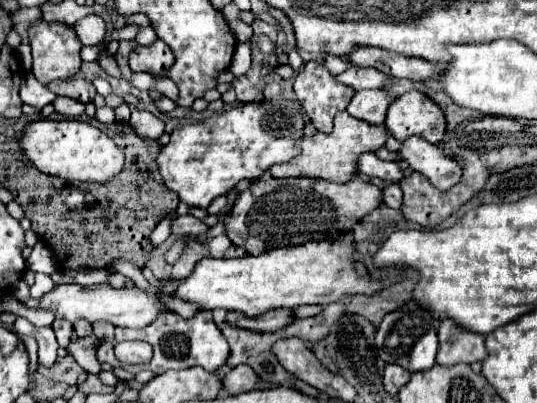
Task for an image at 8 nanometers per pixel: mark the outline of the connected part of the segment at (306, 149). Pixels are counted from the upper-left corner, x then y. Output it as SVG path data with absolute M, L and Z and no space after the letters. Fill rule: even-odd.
M340 111L334 117L334 131L332 133L316 131L314 135L304 135L298 143L300 155L288 163L272 165L268 171L272 177L318 177L318 179L344 183L356 173L358 155L366 153L366 151L380 149L386 141L386 135L388 135L388 131L384 127L364 123L360 119L354 119L348 111Z

